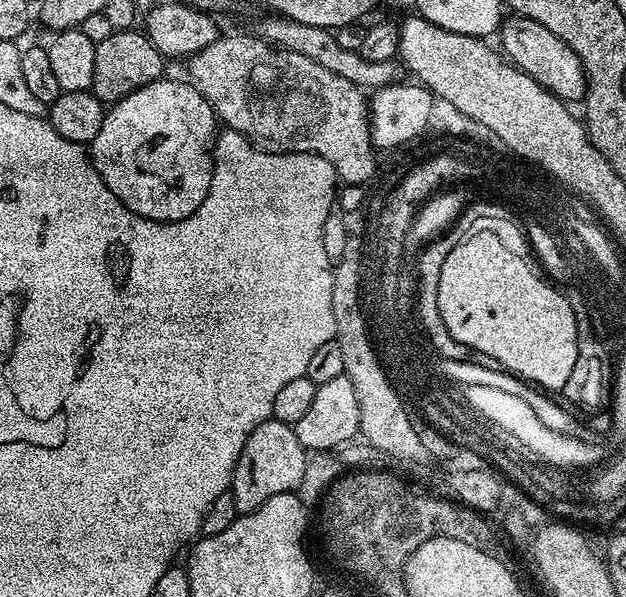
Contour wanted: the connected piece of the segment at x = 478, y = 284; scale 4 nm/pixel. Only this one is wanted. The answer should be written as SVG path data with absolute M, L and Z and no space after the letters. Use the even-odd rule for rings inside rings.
M488 235L482 240L469 240L466 247L451 249L445 261L445 276L438 296L443 325L458 348L470 347L486 360L549 393L560 392L571 377L577 352L577 326L569 299L561 295L540 274L523 265L520 254L504 238Z

